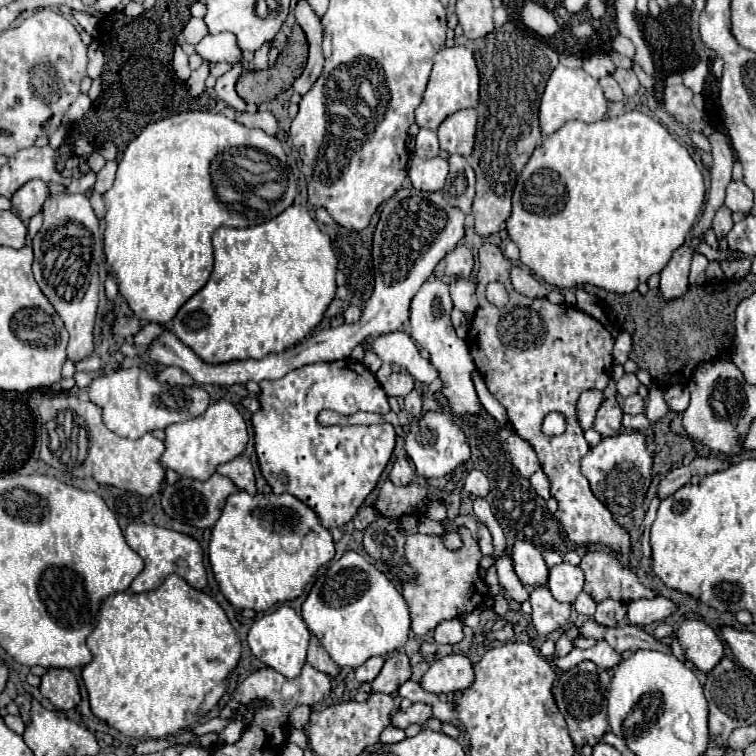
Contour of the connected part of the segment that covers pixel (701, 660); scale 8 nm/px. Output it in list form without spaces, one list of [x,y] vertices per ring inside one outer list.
[[[683,621],[675,631],[679,645],[699,671],[711,671],[723,659],[723,641],[705,621]]]

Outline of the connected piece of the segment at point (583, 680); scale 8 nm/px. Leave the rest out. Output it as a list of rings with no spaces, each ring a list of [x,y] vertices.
[[[583,661],[575,669],[561,673],[557,687],[553,689],[553,697],[555,697],[559,711],[563,713],[567,721],[569,735],[575,747],[583,747],[583,745],[593,747],[607,733],[607,697],[605,693],[609,689],[609,683],[611,683],[609,673],[597,667],[593,661]]]

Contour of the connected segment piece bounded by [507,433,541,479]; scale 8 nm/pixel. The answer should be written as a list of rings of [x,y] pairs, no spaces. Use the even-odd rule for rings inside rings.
[[[513,433],[507,439],[507,443],[509,443],[509,459],[513,467],[517,467],[525,479],[531,479],[531,475],[541,467],[533,447],[525,439],[521,439],[517,433]]]

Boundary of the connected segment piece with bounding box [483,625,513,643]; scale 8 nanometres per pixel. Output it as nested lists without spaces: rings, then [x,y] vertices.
[[[505,625],[505,627],[503,627],[503,629],[499,629],[499,631],[483,633],[483,637],[487,637],[489,641],[495,641],[495,643],[503,643],[503,641],[507,641],[507,639],[511,639],[511,637],[513,637],[513,629],[511,629],[509,625]]]

